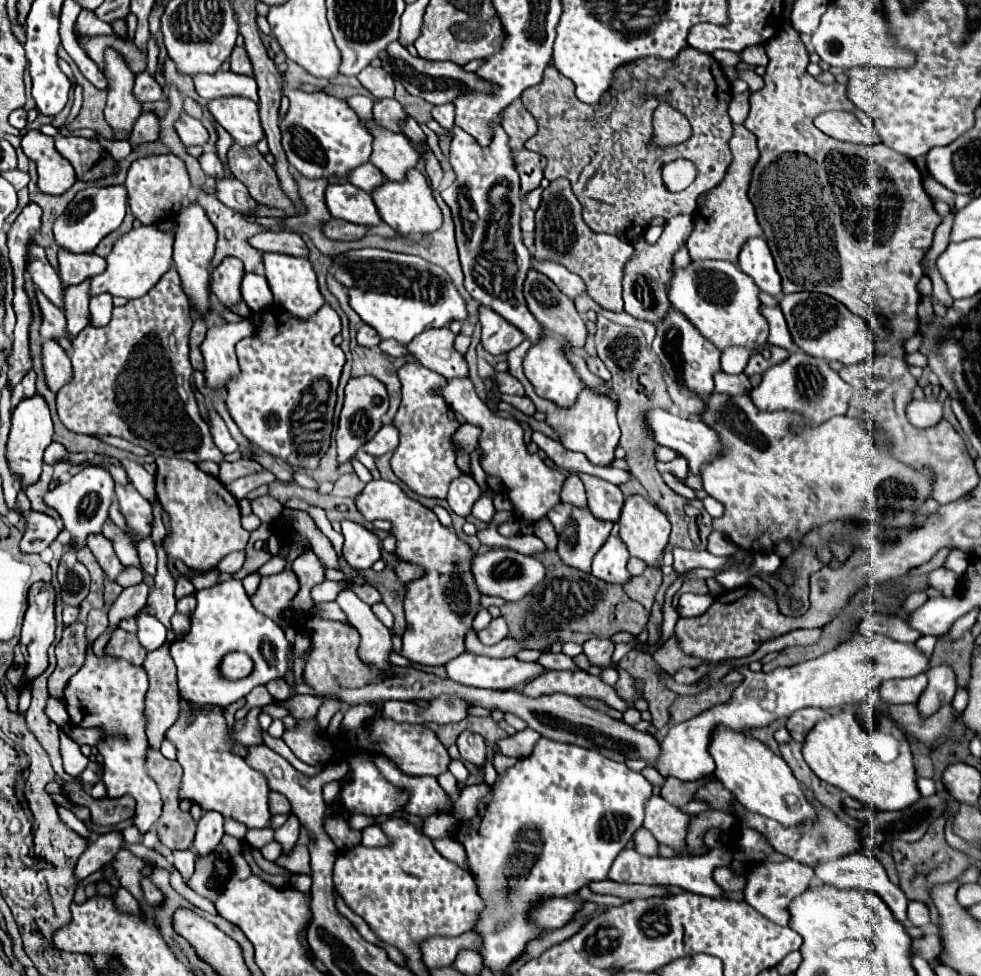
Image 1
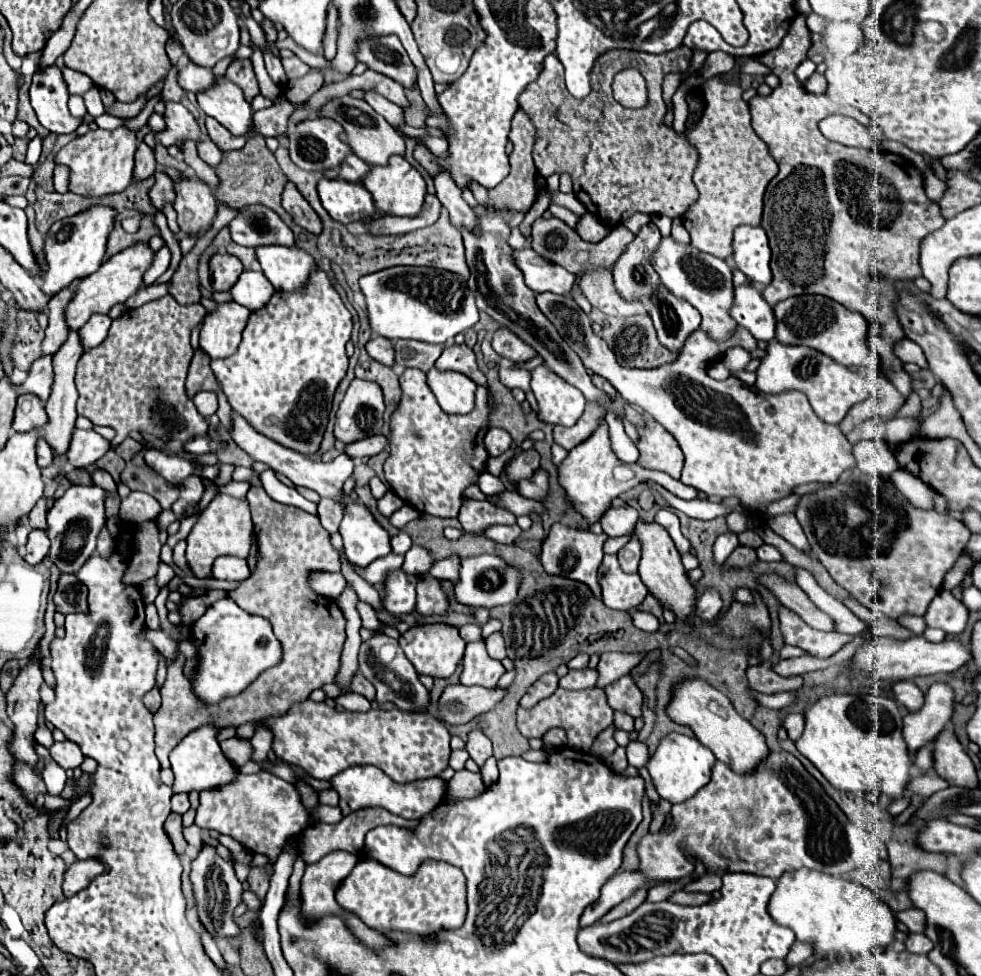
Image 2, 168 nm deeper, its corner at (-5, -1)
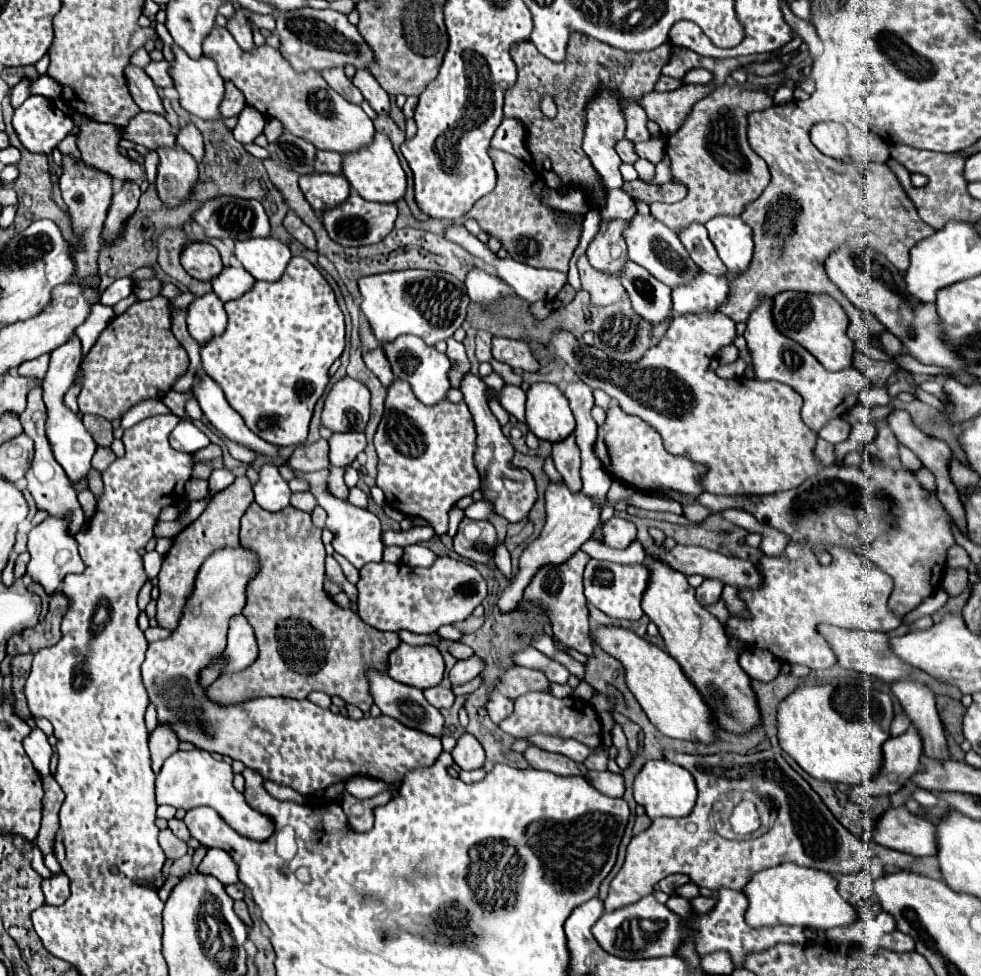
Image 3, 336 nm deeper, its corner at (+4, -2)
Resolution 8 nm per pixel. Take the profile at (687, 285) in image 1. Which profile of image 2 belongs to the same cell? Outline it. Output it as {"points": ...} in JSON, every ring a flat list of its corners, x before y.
{"points":[[670,236,662,238,658,250,654,252,652,264,666,286,676,298,682,298,690,302,702,316,700,328,716,342,726,342,734,330,738,328,738,322,730,316,730,308,734,306,734,284,732,284,732,272,734,268,730,262,698,252,694,248,676,244]]}

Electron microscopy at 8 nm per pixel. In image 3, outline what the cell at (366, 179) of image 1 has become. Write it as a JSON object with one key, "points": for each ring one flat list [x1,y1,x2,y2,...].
{"points":[[317,151,315,155,315,171,319,173,341,173,341,155,335,151]]}

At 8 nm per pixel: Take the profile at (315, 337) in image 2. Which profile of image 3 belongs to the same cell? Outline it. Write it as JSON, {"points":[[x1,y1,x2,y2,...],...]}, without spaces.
{"points":[[291,257,281,279,273,283,257,281,245,295,225,303,225,311,229,321,223,335,201,347,205,373,219,383,229,405,239,411,245,425,249,425,255,435,277,447,305,443,313,407,329,383,327,371,345,347,343,313,335,301,333,289,305,257]]}

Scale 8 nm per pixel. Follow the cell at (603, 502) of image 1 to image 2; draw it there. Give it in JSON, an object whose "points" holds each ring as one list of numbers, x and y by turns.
{"points":[[610,506,610,510,606,510,606,514,600,518,602,530,608,536,632,534,636,522,638,522,638,510,634,510,632,506]]}

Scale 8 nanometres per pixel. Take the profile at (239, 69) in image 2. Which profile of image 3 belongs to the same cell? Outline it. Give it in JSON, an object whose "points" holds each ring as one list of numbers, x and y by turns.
{"points":[[225,83,225,99,221,101,221,117,229,119,229,117,237,117,245,107,243,95,241,91,237,91,237,87,233,83]]}

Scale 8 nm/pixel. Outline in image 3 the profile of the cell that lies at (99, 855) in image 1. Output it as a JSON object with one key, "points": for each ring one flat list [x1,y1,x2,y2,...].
{"points":[[65,873,53,875,41,883,41,889,47,905,61,905,69,897,69,877]]}

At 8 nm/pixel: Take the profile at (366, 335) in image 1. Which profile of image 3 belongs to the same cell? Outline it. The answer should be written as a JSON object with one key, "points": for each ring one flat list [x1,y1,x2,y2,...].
{"points":[[377,347,375,351,365,351,363,353,363,361,367,365,367,369,383,383,383,387,389,387,393,383,393,373,389,367,389,361,385,359,385,353,381,347]]}

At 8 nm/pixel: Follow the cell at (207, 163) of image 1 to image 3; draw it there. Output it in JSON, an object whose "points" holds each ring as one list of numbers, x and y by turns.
{"points":[[187,123,185,127,181,127,177,131,177,143,193,155,195,161,201,161,203,159,203,153,205,153,205,147,203,147,203,137,199,133,199,129,193,125,193,123]]}

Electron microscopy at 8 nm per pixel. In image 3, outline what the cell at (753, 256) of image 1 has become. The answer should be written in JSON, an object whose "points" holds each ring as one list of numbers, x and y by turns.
{"points":[[717,215,709,219,705,227,729,273,743,273,753,257,753,239,749,225,745,225,741,217,735,215]]}

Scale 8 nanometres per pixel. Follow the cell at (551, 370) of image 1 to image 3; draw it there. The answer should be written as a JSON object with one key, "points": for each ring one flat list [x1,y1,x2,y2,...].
{"points":[[535,383,527,391,527,425,549,443,563,441,575,429,575,417,569,409,569,401,557,385]]}

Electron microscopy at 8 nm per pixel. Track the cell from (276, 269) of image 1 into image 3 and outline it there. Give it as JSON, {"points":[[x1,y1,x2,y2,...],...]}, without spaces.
{"points":[[261,237,235,241,235,257,253,279,277,281,291,259,291,251,275,237]]}

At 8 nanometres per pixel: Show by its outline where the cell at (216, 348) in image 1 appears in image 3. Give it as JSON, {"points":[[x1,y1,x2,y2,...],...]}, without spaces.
{"points":[[213,291,193,299,187,309,187,329,199,345,205,345,209,339,221,335,225,331,225,325,227,313,223,301,217,299]]}

